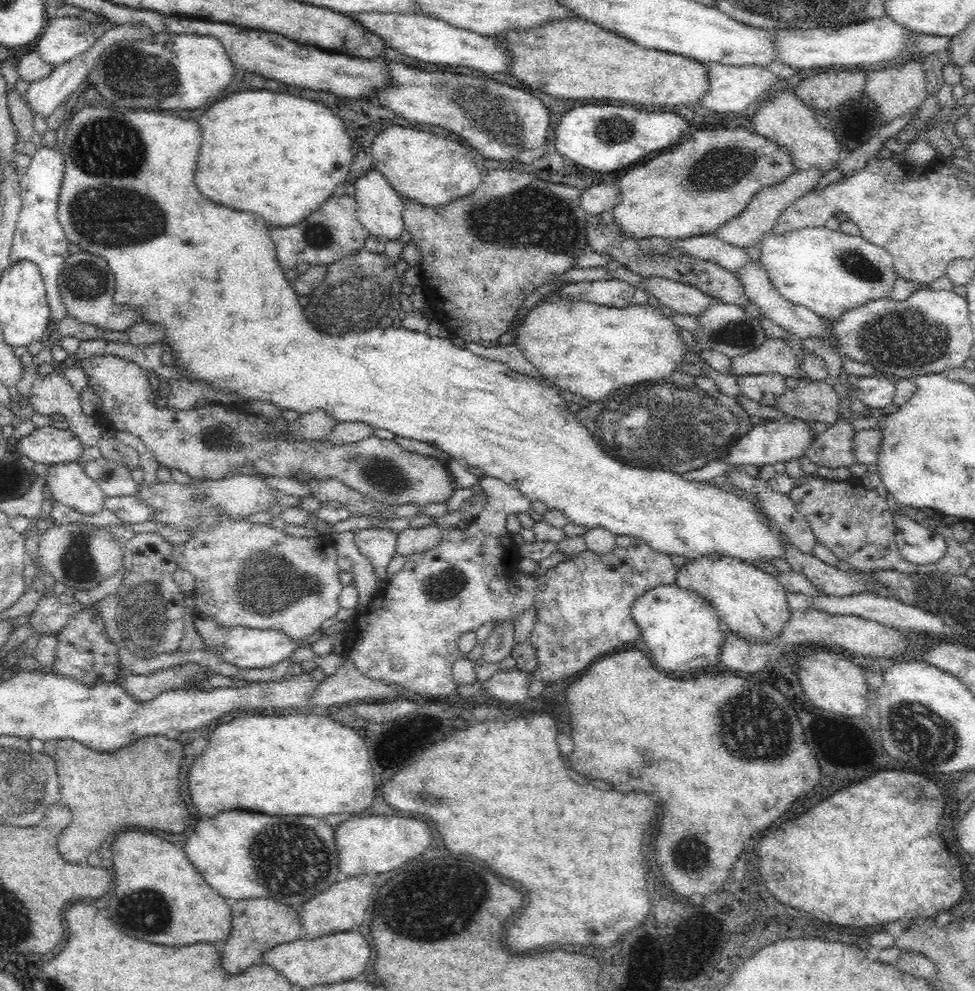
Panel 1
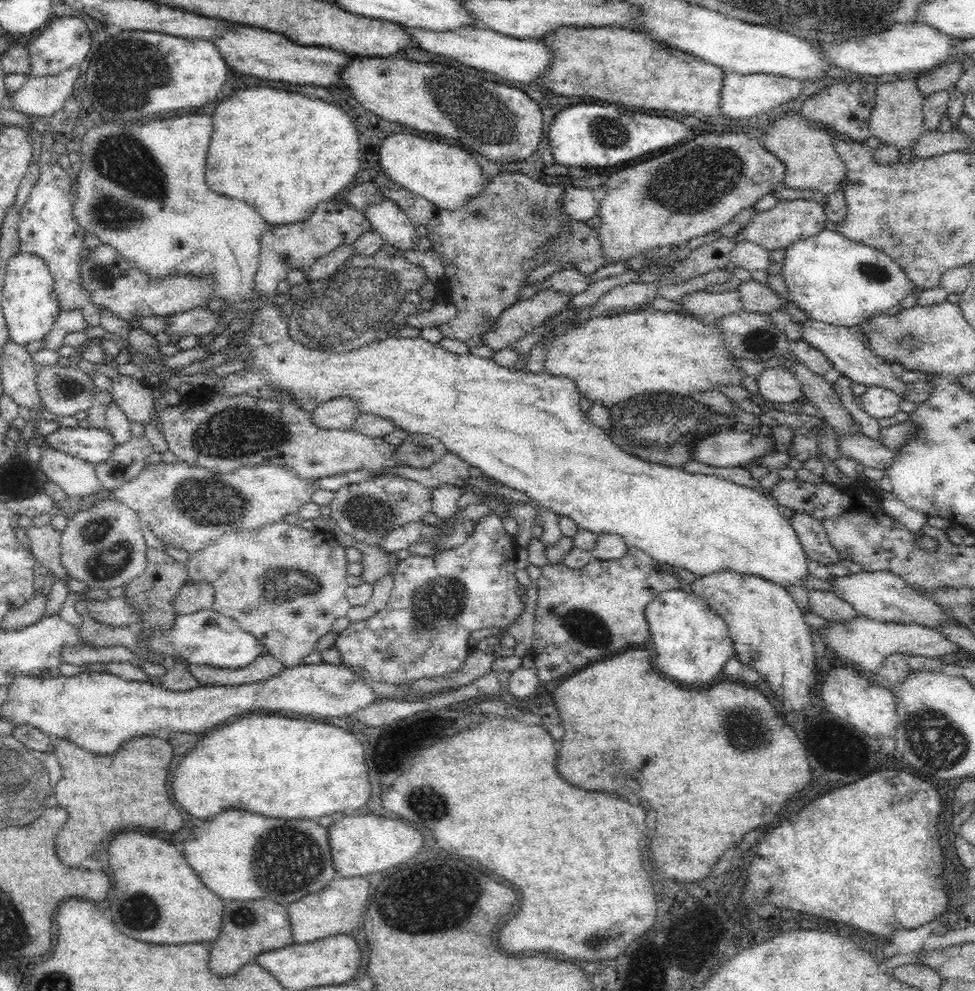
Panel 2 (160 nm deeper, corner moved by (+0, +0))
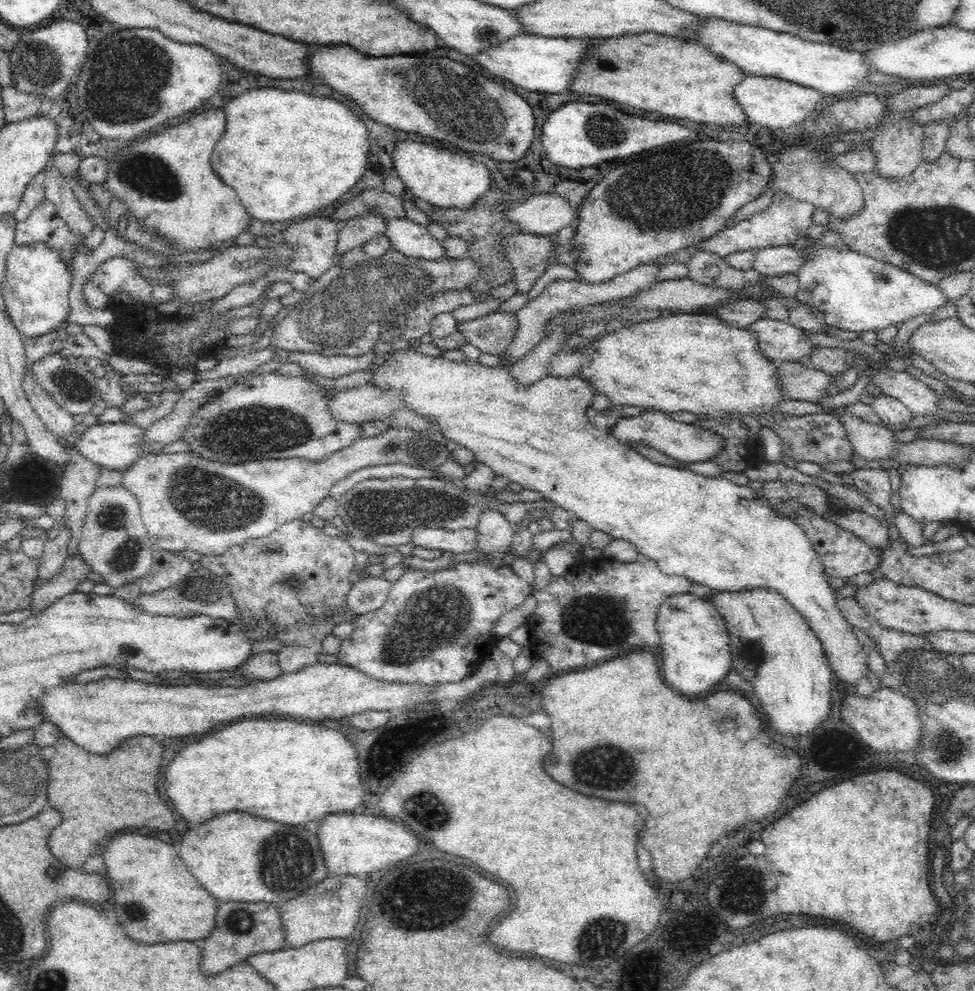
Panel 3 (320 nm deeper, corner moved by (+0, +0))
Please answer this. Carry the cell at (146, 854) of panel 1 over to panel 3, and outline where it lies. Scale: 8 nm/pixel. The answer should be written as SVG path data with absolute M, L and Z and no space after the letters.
M120 834L108 842L104 864L114 888L114 910L130 938L148 944L208 938L216 924L216 900L186 870L172 844L140 834Z

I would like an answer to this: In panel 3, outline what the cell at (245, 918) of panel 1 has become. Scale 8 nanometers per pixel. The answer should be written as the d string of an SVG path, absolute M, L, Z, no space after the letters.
M226 902L216 912L216 926L204 940L200 970L206 974L218 974L236 963L246 962L250 955L272 952L286 947L285 932L280 912L268 902Z

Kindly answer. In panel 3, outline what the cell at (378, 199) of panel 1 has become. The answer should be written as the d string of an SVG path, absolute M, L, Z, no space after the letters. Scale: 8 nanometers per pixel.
M408 218L386 219L388 239L396 251L402 255L427 261L448 258L444 242L439 242L426 226Z

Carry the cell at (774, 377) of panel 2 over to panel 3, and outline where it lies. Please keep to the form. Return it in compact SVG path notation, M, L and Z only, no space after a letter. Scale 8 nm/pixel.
M798 361L777 363L777 374L779 374L779 382L781 382L783 397L792 400L818 403L834 393L841 393L849 389L844 388L844 390L839 390L839 388L835 386L835 380L839 377L836 372L828 374L819 368L808 366Z

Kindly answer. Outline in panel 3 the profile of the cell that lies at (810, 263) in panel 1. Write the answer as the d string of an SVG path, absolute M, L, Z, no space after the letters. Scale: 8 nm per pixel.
M811 248L812 258L798 271L799 290L795 296L824 325L837 329L878 333L890 326L900 326L910 318L918 318L924 314L931 318L941 307L950 305L944 293L936 284L930 284L918 278L914 273L902 270L890 263L876 260L856 253L854 250L834 250L834 248Z

